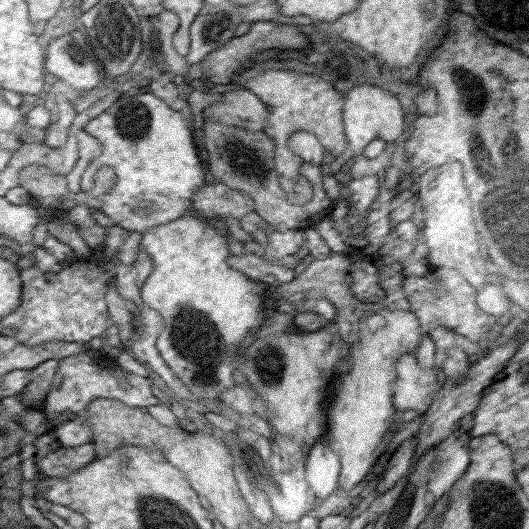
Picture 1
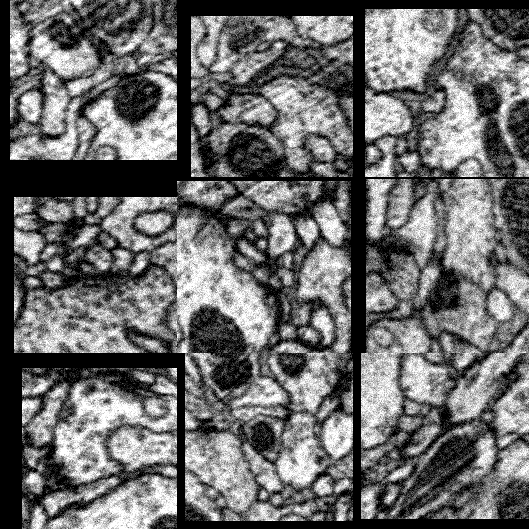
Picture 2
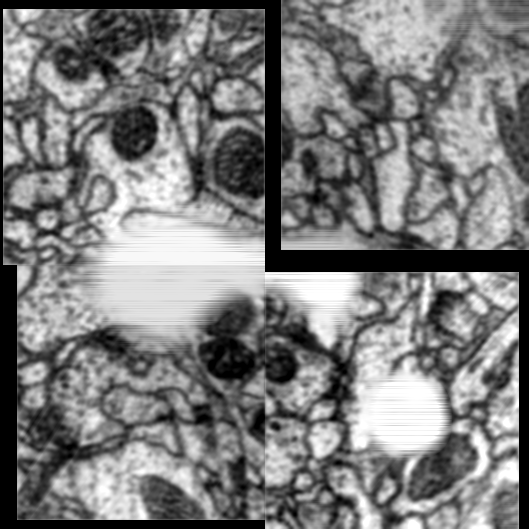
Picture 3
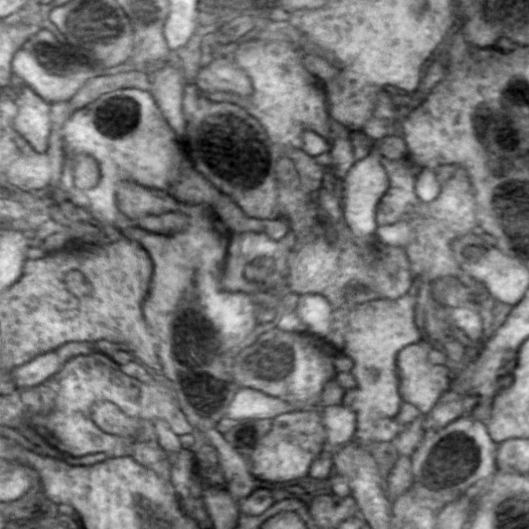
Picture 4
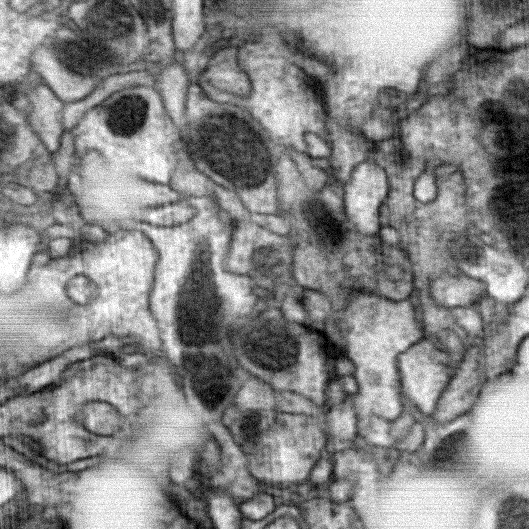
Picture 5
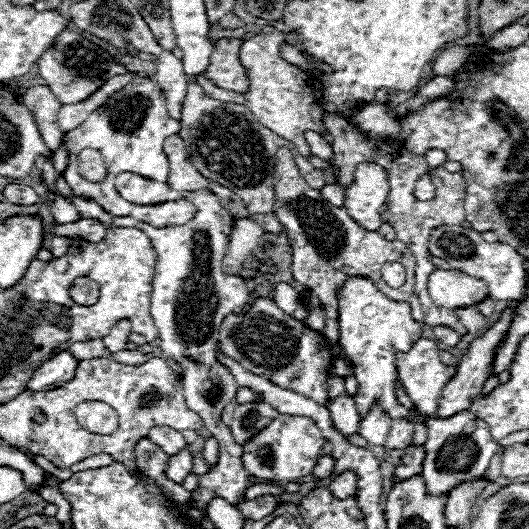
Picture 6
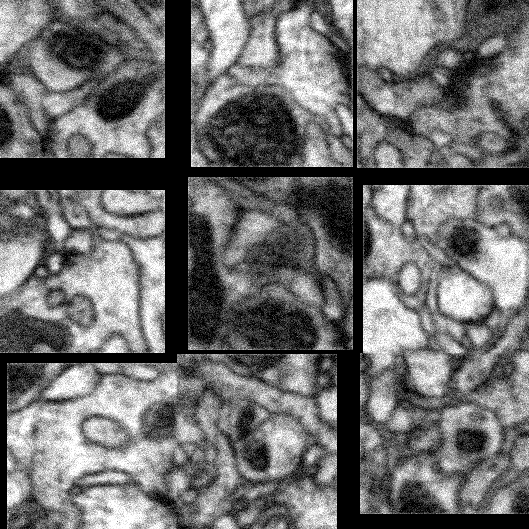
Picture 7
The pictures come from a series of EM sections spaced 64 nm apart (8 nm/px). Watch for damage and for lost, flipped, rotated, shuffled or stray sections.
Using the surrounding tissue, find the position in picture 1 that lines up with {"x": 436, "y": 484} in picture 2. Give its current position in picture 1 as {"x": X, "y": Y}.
{"x": 412, "y": 502}

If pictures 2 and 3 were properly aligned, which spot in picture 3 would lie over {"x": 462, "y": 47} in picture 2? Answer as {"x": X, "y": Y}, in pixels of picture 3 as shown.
{"x": 464, "y": 31}

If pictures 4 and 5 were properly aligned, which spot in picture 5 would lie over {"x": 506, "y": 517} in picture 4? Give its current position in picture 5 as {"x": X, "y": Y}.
{"x": 507, "y": 516}

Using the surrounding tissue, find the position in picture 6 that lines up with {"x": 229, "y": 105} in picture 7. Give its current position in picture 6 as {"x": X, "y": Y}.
{"x": 205, "y": 116}

